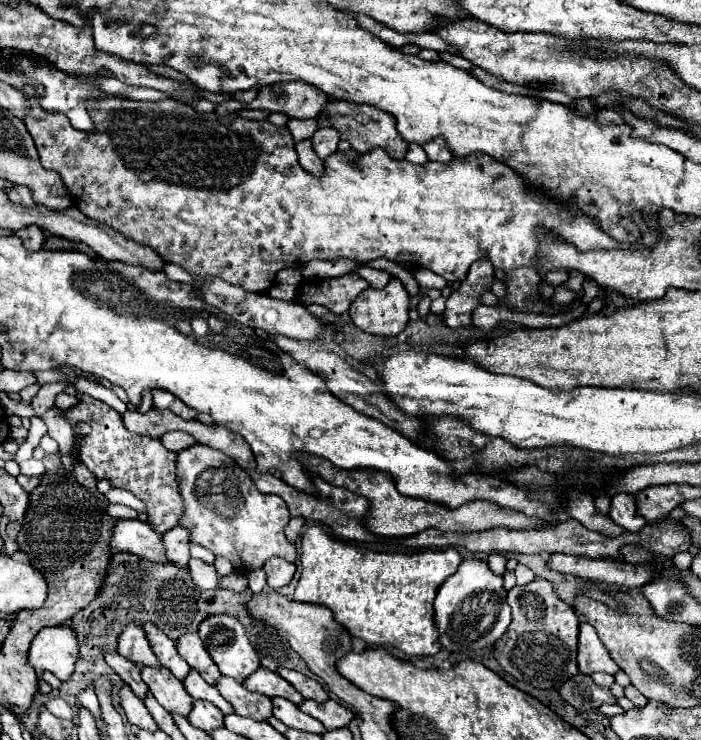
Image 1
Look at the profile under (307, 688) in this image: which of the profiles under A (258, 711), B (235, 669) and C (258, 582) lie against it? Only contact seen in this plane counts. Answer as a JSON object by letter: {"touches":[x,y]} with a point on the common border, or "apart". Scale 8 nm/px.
{"A":"apart","B":"apart","C":"apart"}

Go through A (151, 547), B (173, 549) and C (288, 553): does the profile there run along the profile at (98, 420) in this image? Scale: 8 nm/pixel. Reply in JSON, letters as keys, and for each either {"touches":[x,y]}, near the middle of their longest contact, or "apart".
{"A":{"touches":[154,528]},"B":{"touches":[170,528]},"C":{"touches":[179,489]}}

